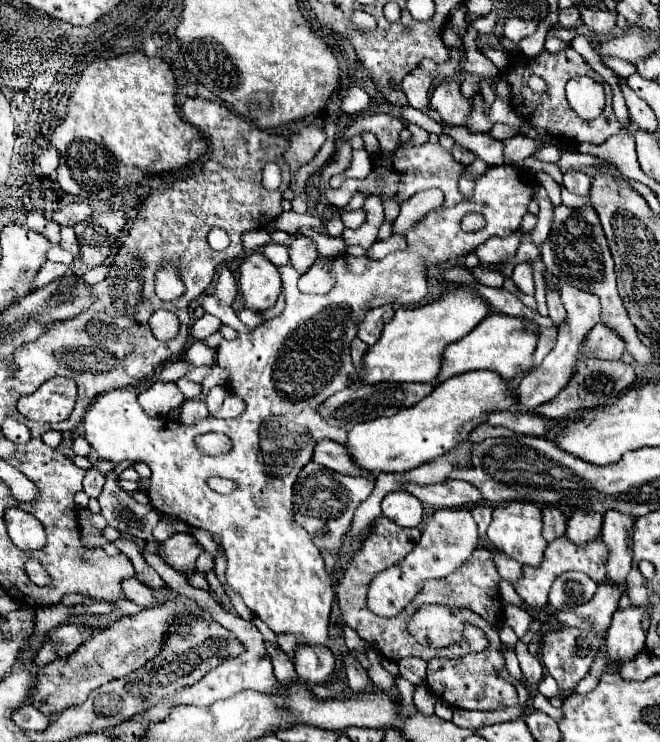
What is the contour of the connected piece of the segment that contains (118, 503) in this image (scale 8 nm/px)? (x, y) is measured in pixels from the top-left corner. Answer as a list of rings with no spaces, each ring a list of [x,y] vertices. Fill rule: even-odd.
[[[106,478],[104,490],[98,496],[102,516],[108,526],[120,530],[126,536],[136,536],[146,542],[154,542],[152,528],[158,524],[160,516],[152,504],[138,504],[128,492],[124,492],[116,480]]]

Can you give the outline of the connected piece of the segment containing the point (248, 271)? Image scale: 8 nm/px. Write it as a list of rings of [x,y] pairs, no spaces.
[[[250,254],[240,264],[240,298],[244,308],[264,312],[272,308],[282,292],[278,268],[264,254]]]

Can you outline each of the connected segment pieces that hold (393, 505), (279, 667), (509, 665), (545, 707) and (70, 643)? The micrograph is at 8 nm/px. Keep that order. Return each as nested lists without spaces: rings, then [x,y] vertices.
[[[392,492],[381,503],[383,515],[398,526],[414,528],[422,520],[422,504],[408,492]]]
[[[266,642],[268,646],[268,654],[272,658],[272,664],[274,664],[274,674],[276,674],[276,680],[282,684],[282,686],[292,686],[294,682],[298,682],[298,674],[294,670],[294,664],[288,660],[288,656],[280,650],[276,650],[270,642]]]
[[[502,646],[502,650],[504,650],[506,670],[508,670],[508,674],[510,674],[516,682],[524,684],[524,674],[522,674],[522,670],[520,670],[520,664],[518,664],[518,658],[516,658],[514,650],[512,650],[512,648],[508,648],[508,646]]]
[[[536,694],[536,696],[534,696],[534,708],[546,712],[546,714],[552,716],[554,720],[560,720],[560,718],[562,718],[562,712],[560,712],[558,708],[554,708],[554,706],[550,704],[550,700],[548,700],[546,696],[542,696],[542,694]]]
[[[72,622],[72,624],[62,624],[56,630],[48,632],[46,638],[50,640],[58,640],[58,654],[60,656],[68,656],[72,654],[72,650],[76,650],[82,642],[86,642],[92,636],[92,628],[88,628],[82,622]]]

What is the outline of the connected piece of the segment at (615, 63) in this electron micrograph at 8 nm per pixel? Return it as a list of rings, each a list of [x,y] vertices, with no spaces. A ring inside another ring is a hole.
[[[594,40],[594,42],[592,42],[592,46],[594,46],[594,52],[600,56],[602,64],[604,64],[604,66],[608,66],[616,76],[628,78],[628,76],[636,74],[636,66],[634,66],[634,64],[630,64],[630,62],[626,62],[626,60],[620,60],[620,58],[616,58],[616,56],[602,54],[602,52],[600,52],[600,42],[596,42],[596,40]]]

